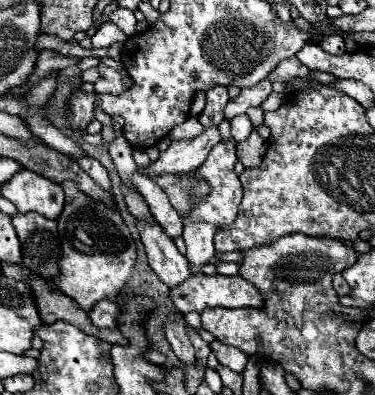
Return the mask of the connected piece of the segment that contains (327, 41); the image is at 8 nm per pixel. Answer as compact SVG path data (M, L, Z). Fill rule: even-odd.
M326 35L324 41L320 43L320 47L322 47L324 51L332 53L332 55L340 55L340 53L346 51L346 47L344 47L344 39L342 39L340 35Z

